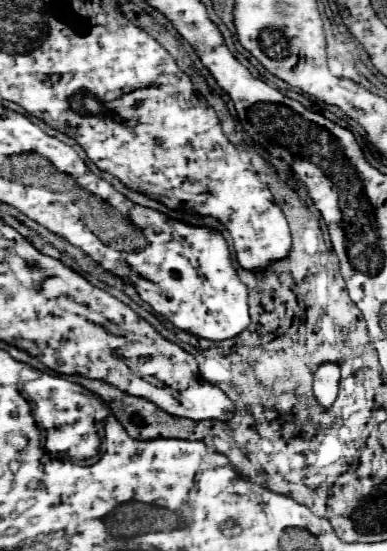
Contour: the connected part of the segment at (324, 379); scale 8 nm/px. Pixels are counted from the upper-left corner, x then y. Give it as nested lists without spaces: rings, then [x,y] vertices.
[[[325,363],[315,371],[313,393],[321,407],[331,407],[337,399],[339,389],[339,367],[333,363]]]

